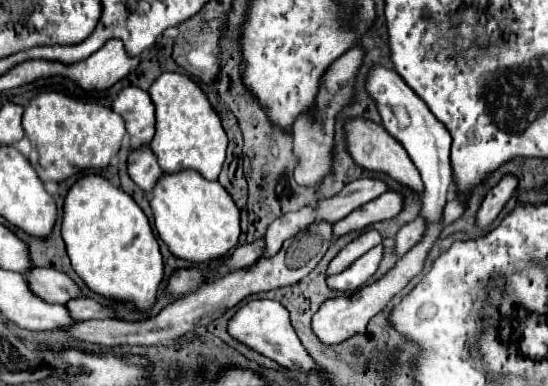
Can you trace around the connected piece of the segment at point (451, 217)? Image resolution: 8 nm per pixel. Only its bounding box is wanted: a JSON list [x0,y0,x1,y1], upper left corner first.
[443,199,465,225]

